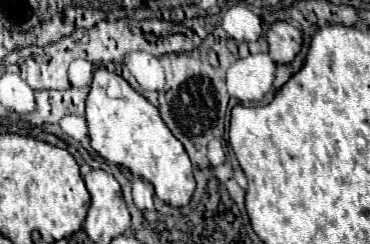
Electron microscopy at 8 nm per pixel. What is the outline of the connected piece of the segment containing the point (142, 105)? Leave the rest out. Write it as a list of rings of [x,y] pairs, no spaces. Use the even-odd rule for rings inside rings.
[[[106,68],[94,72],[94,82],[86,98],[86,120],[92,148],[108,162],[126,166],[134,176],[154,184],[156,196],[170,206],[186,206],[196,188],[192,162],[178,138],[162,122],[156,106],[136,92],[122,76]]]

